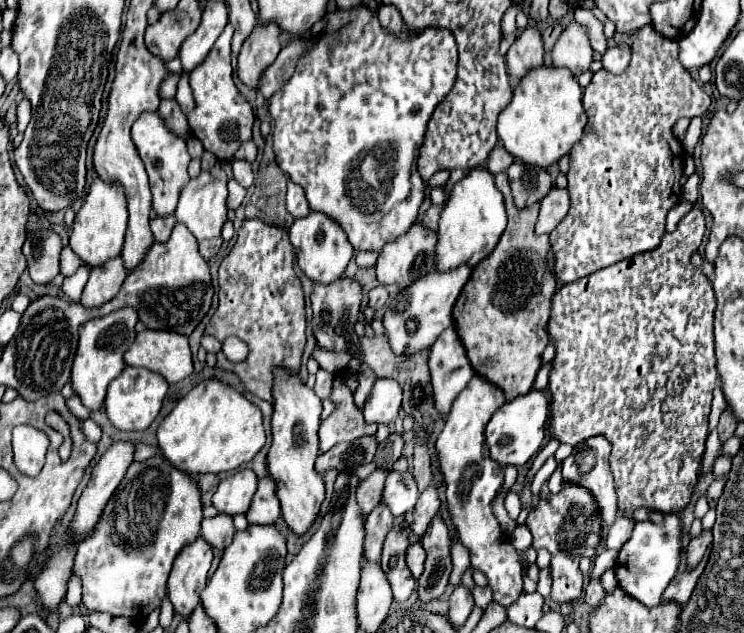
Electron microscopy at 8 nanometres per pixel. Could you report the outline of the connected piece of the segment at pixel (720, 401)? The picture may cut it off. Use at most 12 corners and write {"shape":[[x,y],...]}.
{"shape":[[720,385],[714,389],[710,429],[716,427],[718,417],[726,409],[726,399]]}

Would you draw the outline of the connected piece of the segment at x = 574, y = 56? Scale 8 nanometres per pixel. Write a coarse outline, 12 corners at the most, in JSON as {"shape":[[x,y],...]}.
{"shape":[[570,21],[552,49],[552,65],[574,77],[590,69],[586,27]]}

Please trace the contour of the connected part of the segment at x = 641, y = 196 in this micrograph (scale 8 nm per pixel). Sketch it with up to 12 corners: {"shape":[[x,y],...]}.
{"shape":[[636,31],[596,71],[550,233],[562,283],[658,247],[710,97]]}

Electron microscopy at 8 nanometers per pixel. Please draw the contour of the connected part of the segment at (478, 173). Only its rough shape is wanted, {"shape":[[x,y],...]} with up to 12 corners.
{"shape":[[468,171],[440,213],[438,269],[478,265],[506,229],[494,175]]}

